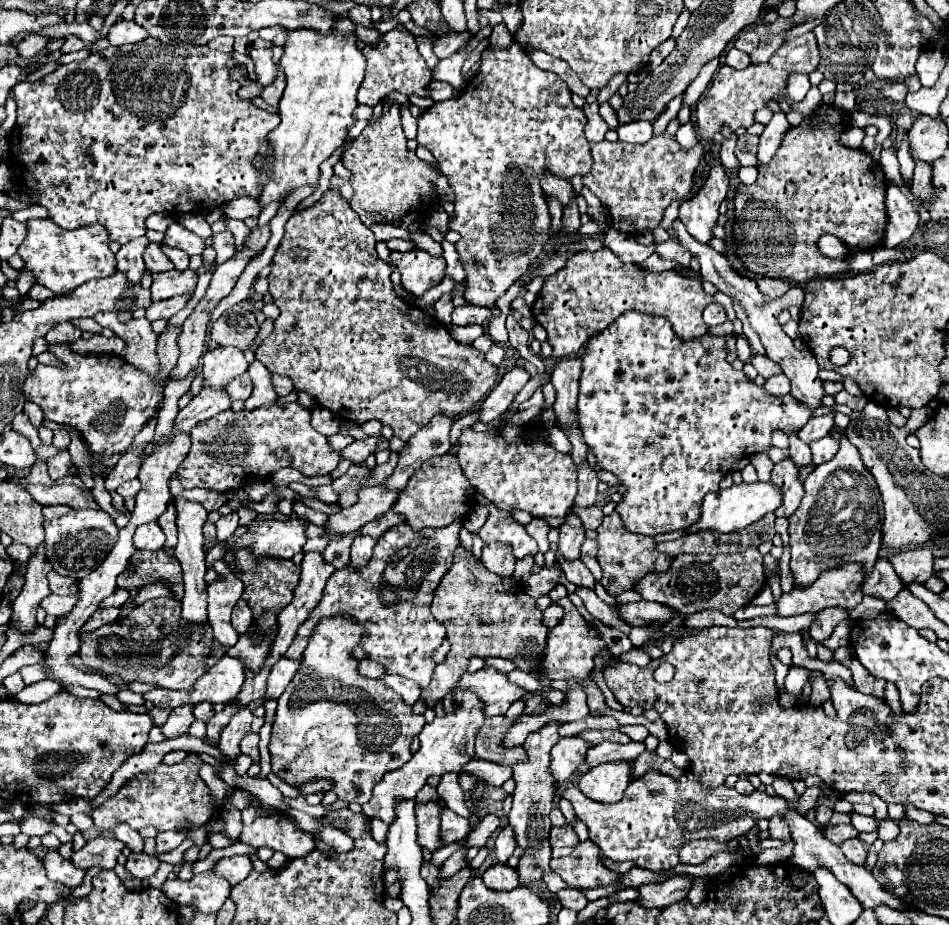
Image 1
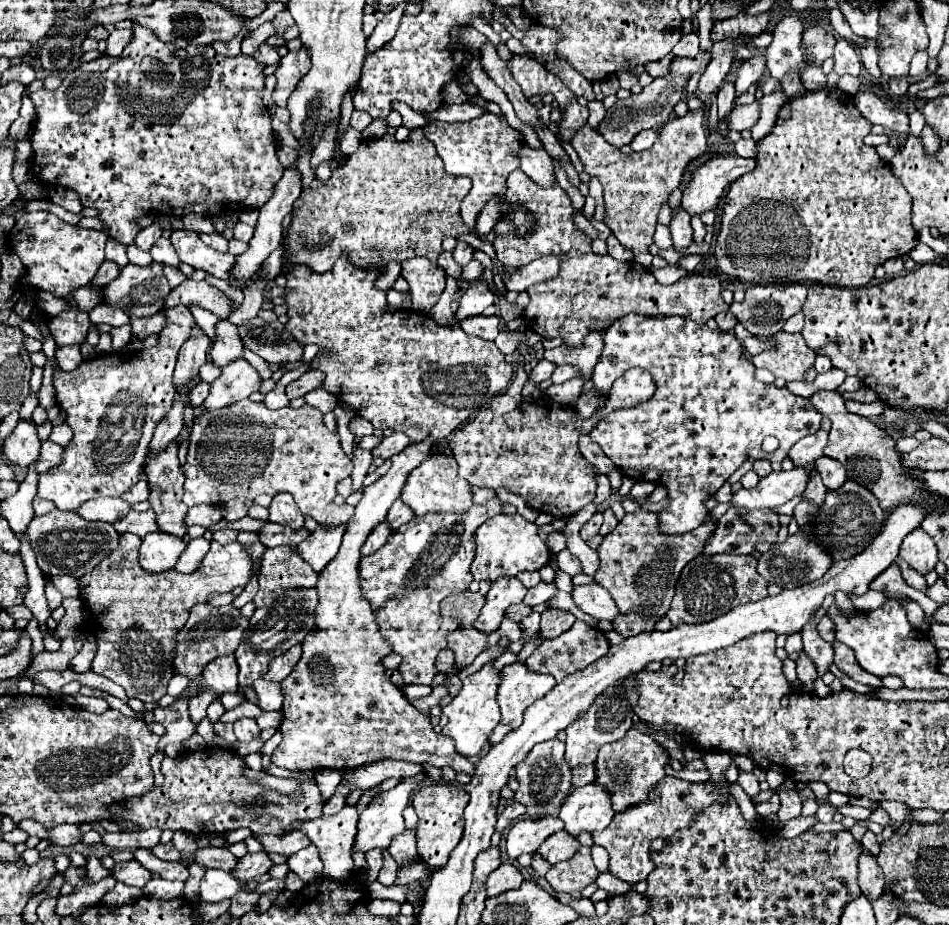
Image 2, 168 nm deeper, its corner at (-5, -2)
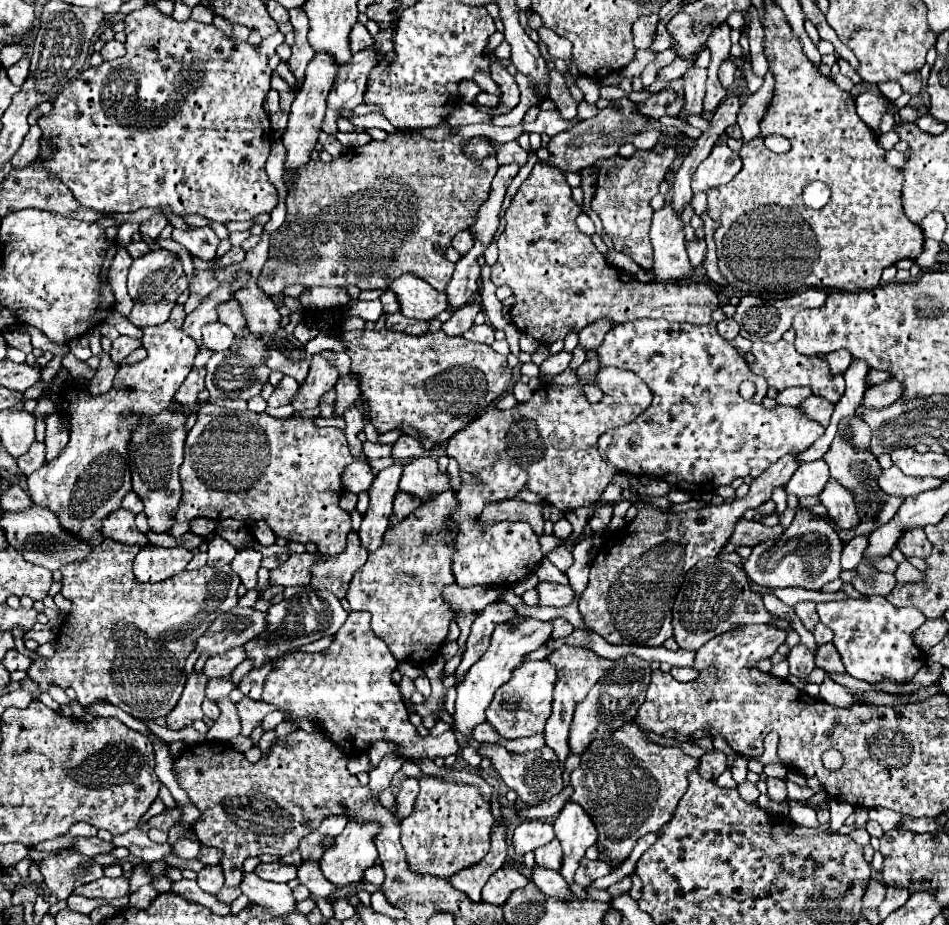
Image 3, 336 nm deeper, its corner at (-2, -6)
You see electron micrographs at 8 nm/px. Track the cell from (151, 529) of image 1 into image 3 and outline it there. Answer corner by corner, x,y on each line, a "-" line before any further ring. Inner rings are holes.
148,544
134,558
134,576
138,582
162,582
182,572
192,556
194,554
186,548
160,548

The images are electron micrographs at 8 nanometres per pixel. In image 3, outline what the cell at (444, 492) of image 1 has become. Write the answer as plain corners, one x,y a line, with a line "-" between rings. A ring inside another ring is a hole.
416,458
408,462
404,466
398,486
400,492
420,498
422,504
434,502
434,498
446,492
448,488
450,488
448,472
442,472
434,458

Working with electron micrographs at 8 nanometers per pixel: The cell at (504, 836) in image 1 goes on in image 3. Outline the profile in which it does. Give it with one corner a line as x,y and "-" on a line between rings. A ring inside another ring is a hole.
524,820
520,826
516,826
512,834
512,848
516,856
524,856
526,852
532,852
552,840
554,840
554,830
550,822

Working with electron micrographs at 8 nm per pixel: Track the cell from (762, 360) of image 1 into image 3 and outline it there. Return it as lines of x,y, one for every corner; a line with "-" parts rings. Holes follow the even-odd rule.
786,340
780,342
754,342
752,344
752,354
754,354
754,362
750,364
750,370
758,376
764,376
768,380
770,388
776,390
784,390
790,386
810,386
814,394
828,398
830,402
838,402
840,396
844,394
844,376
832,376
828,362
820,360
818,356
802,356
794,344
788,344

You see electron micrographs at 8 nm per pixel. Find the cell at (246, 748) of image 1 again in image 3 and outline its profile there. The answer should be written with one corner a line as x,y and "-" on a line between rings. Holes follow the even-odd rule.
228,696
220,698
216,704
220,708
220,716
216,718
214,726
208,730
206,738
210,742
230,742
240,734
240,718
236,712
236,704

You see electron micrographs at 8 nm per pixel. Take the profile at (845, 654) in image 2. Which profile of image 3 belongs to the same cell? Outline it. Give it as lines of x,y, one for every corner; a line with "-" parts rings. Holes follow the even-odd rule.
828,642
816,650
816,666
820,666
822,670
826,670
830,674
846,674
842,658
832,642

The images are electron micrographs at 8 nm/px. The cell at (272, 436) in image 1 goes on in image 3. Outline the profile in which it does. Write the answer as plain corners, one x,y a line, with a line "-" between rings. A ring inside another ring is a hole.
202,404
196,414
196,424
186,436
184,462
180,466
182,498
176,514
176,522
190,522
198,516
206,518
236,518
248,524
264,520
276,536
296,542
314,542
324,556
340,554
346,546
346,536
352,530
350,512
338,506
342,496
340,476
354,458
348,450
346,436
340,428
318,426
314,418
290,416
272,418
266,412
238,412
216,404

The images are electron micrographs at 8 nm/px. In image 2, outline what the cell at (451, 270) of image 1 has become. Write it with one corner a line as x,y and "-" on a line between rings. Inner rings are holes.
457,242
457,248
455,248
455,252
453,252
453,258
461,264
461,266
465,266
465,264
469,264
471,260
473,260
473,248
467,244
467,242

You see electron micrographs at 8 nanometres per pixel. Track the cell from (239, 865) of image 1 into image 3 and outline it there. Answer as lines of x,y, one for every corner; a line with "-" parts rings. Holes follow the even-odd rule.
282,862
258,864
254,874
258,874
262,880
270,880
270,882
288,882
288,880
296,878
296,866
282,864

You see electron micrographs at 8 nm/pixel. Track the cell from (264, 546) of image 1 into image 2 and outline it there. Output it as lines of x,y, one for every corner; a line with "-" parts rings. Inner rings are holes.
119,534
119,546
103,558
89,574
81,576
79,598
89,612
87,632
97,642
97,652
91,672
107,676
119,684
129,698
139,698
145,704
155,704
167,694
167,684
173,678
173,654
177,632
185,626
189,610
195,604
207,602
211,594
225,594
237,586
245,586
253,574
247,548
239,542
221,546
211,542
209,554
191,574
177,570
151,574
139,566
141,538
135,534

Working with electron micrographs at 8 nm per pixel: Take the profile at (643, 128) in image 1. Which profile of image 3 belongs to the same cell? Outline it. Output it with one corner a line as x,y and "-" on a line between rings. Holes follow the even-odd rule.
646,130
646,132
640,132
640,134
632,140
632,144
634,144
636,148
648,150
648,148
652,148
652,146
658,142
658,138
660,138
660,132
658,132
658,130

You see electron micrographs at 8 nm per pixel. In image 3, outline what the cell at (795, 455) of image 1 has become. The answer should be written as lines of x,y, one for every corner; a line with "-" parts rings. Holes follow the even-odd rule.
798,510
788,530
774,540
760,542
754,546
750,558
744,562
746,574
752,582
770,588
786,588
786,586
800,586
810,590
820,590
826,582
832,582
840,574
840,554
842,554
842,540
838,538
836,530
826,522
826,518
810,512

